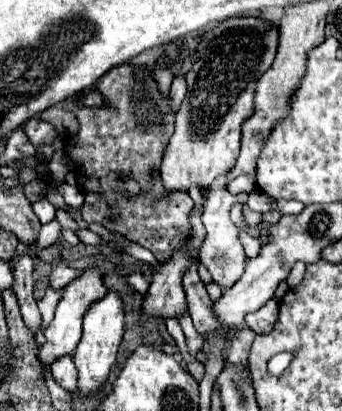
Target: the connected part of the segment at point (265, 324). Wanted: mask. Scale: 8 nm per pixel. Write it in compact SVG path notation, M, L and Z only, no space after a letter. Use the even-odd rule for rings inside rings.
M248 314L246 326L252 328L256 334L268 334L276 324L278 314Z

